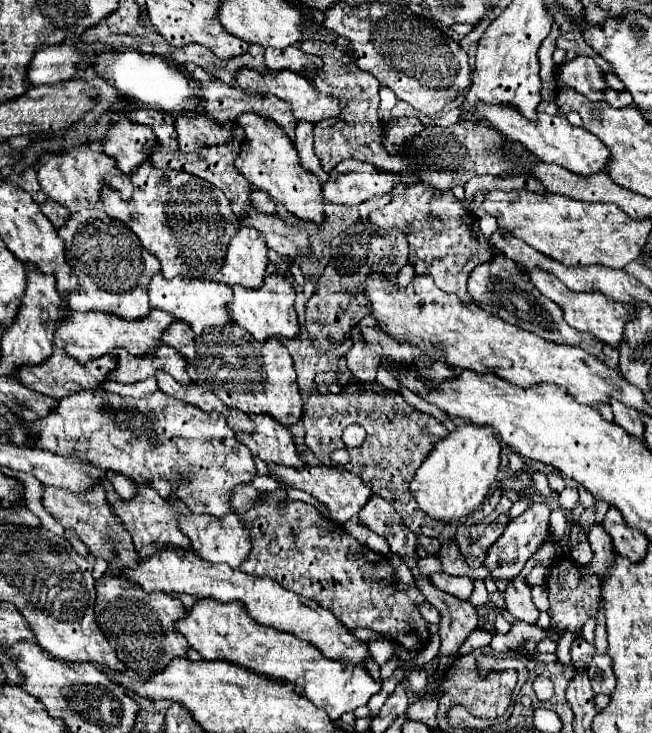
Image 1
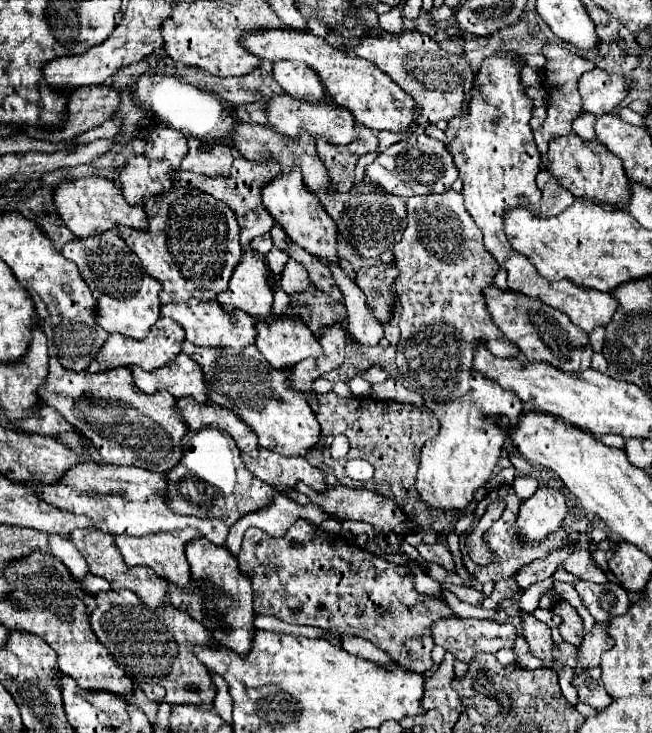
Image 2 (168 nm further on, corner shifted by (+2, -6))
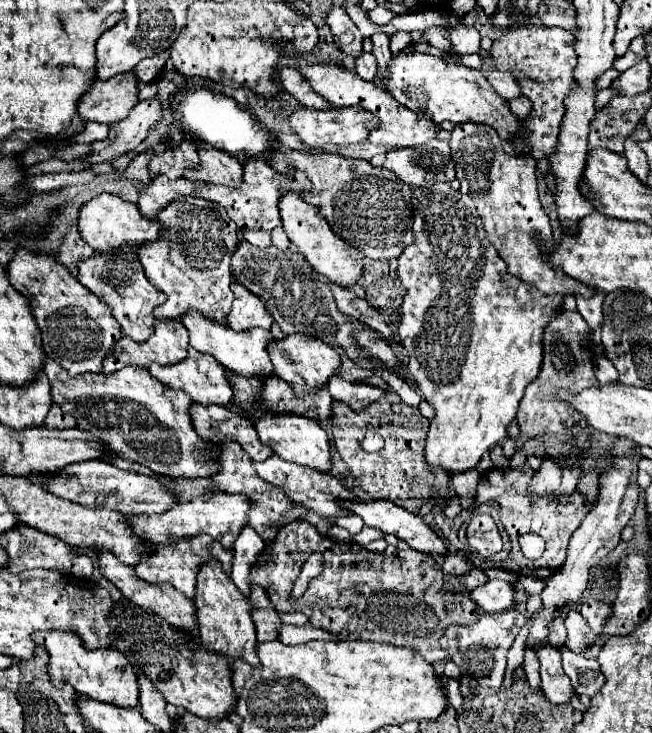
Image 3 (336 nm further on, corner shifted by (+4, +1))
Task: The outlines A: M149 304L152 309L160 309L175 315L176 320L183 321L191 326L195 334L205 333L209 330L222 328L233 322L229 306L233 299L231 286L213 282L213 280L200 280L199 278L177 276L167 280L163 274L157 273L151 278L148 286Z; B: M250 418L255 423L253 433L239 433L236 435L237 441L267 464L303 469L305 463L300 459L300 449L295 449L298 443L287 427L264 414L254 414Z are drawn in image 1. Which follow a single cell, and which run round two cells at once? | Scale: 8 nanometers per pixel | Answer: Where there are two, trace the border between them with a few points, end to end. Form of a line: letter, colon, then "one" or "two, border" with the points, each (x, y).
A: one
B: one

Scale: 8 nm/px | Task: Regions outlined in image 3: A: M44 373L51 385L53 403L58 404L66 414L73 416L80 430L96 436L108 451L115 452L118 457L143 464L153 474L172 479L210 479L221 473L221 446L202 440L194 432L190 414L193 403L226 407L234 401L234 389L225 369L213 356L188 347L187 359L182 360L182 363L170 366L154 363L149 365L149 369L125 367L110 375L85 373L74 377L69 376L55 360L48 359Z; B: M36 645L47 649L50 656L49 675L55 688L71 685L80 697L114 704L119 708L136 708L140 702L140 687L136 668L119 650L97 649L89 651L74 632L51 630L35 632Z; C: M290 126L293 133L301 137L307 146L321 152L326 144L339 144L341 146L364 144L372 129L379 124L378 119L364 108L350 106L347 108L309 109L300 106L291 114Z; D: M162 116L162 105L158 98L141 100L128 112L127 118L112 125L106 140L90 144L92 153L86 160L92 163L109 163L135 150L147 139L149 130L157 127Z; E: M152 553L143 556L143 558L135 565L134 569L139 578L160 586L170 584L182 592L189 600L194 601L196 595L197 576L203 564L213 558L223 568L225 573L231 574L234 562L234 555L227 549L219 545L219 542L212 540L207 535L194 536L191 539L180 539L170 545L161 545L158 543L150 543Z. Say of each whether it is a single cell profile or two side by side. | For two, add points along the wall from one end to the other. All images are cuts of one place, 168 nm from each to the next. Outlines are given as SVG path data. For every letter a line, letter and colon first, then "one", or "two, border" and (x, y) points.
A: two, border (148, 369), (160, 382), (175, 390), (185, 392), (194, 402)
B: one
C: one
D: one
E: one

